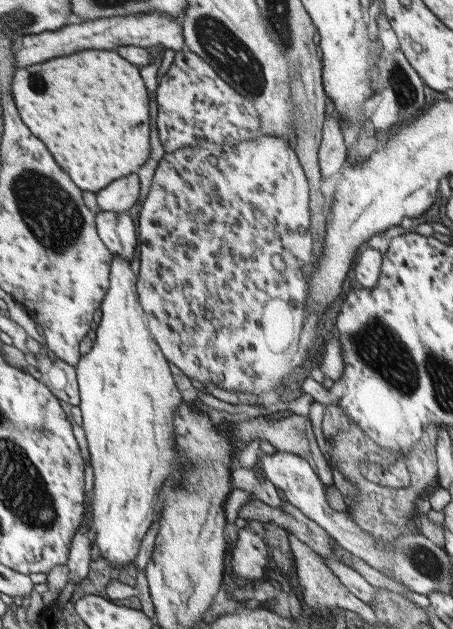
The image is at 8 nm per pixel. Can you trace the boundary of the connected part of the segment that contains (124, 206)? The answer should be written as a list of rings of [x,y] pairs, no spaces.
[[[136,173],[122,176],[120,180],[112,180],[112,184],[95,192],[97,210],[118,213],[128,211],[136,203],[138,189]]]

